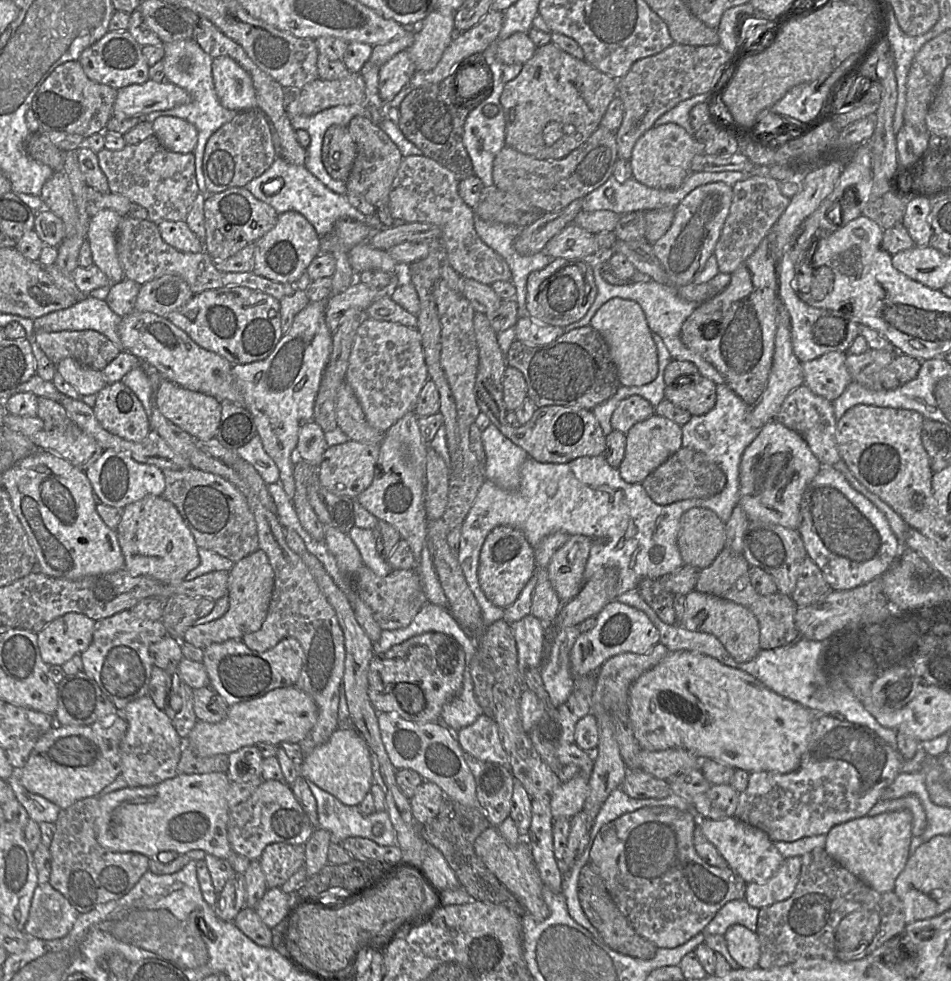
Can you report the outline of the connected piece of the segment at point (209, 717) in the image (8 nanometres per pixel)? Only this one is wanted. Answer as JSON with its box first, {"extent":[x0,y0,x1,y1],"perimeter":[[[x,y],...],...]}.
{"extent":[193,686,229,723],"perimeter":[[[208,686],[193,689],[193,708],[198,721],[218,723],[226,718],[229,706]]]}

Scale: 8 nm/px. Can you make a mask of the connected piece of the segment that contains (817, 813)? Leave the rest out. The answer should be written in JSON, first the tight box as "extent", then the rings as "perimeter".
{"extent":[734,714,902,842],"perimeter":[[[816,714],[798,769],[786,774],[749,773],[747,789],[739,794],[734,817],[764,831],[773,842],[794,842],[804,837],[826,835],[836,825],[867,816],[880,800],[883,790],[902,772],[902,765],[899,753],[868,727]]]}

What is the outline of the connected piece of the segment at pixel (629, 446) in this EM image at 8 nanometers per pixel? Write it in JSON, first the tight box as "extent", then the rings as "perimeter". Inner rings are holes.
{"extent":[618,413,681,484],"perimeter":[[[655,413],[646,420],[634,424],[626,433],[626,449],[618,467],[619,474],[626,483],[641,484],[652,471],[681,447],[681,426]]]}

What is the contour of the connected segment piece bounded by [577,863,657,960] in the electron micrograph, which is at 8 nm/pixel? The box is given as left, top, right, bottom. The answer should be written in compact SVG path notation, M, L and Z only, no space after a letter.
M587 863L581 868L577 888L582 910L590 923L597 929L598 937L605 944L621 954L637 959L648 960L655 955L657 947L633 929L612 900L603 879L592 869L591 863Z

